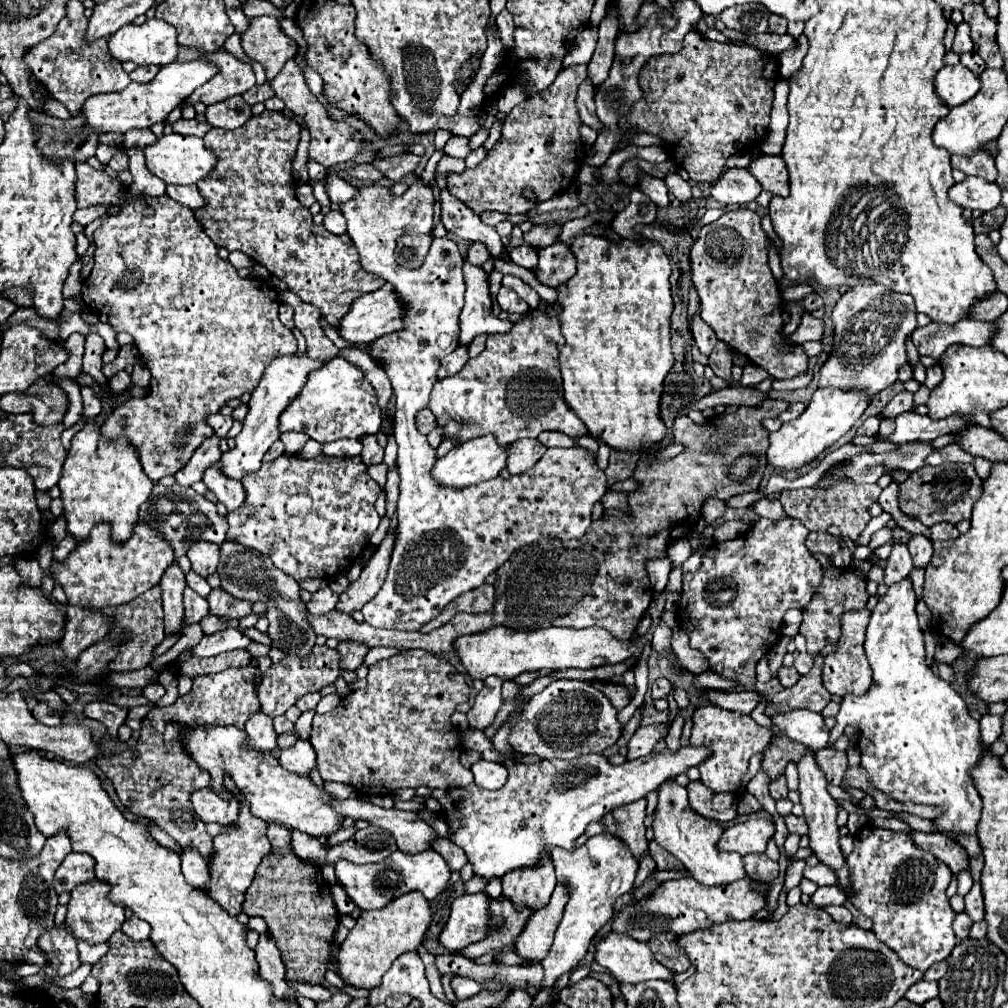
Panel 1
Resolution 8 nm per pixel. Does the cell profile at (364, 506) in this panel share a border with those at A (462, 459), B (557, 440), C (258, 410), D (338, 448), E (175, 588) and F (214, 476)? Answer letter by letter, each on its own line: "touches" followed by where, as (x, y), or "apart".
A: apart
B: apart
C: touches (251, 472)
D: touches (340, 457)
E: apart
F: touches (244, 498)

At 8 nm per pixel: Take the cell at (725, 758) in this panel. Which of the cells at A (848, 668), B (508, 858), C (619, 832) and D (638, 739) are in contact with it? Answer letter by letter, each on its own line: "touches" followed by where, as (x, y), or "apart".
A: apart
B: touches (704, 747)
C: apart
D: apart

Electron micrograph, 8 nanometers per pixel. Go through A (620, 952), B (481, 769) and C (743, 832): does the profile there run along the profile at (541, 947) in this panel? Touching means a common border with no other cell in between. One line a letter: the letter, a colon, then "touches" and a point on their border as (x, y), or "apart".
A: apart
B: apart
C: apart

